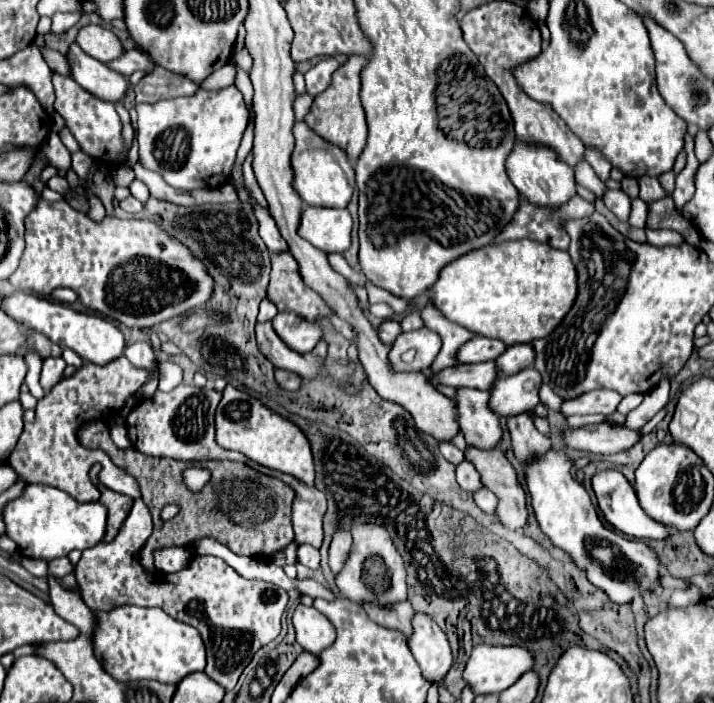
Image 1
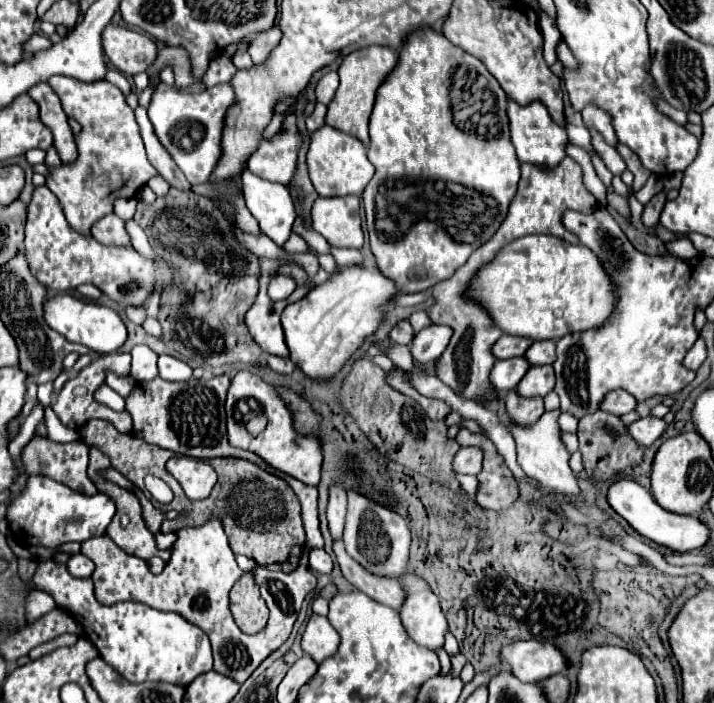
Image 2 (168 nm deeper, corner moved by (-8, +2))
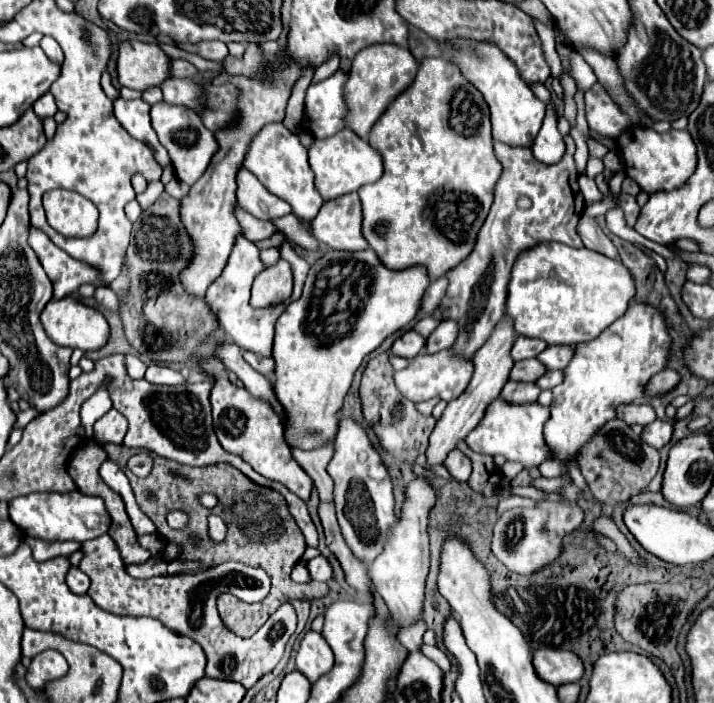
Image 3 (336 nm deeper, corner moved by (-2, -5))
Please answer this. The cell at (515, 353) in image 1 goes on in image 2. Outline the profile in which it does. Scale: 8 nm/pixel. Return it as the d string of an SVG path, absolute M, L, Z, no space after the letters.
M535 341L531 349L527 349L525 359L531 365L547 365L555 361L555 341Z

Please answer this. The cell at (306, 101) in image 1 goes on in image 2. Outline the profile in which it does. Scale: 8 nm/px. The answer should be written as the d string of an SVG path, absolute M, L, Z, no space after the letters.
M317 103L315 105L315 111L307 117L307 131L309 133L315 133L317 129L321 129L325 125L325 113L327 113L327 107L323 103Z

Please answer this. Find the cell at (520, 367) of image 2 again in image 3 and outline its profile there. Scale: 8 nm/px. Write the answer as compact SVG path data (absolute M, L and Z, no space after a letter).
M535 358L533 360L521 360L521 362L513 364L509 380L513 380L513 382L535 382L543 374L545 374L545 366L541 362L537 362Z

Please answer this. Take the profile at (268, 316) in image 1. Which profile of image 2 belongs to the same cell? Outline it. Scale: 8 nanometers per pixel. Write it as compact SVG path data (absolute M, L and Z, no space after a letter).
M275 275L271 279L271 285L269 285L269 297L271 301L281 301L281 299L287 299L293 291L295 291L297 283L293 277L289 275Z

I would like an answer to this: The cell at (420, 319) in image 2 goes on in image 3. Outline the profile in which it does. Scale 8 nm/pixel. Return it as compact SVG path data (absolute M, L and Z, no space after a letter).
M423 316L421 320L415 322L413 328L415 328L423 338L427 338L427 336L437 328L437 324L439 324L439 320L435 320L433 316Z

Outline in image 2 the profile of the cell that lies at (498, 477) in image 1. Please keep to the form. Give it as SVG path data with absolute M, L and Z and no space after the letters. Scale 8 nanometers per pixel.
M461 429L457 433L459 445L473 445L483 451L483 469L477 475L479 489L477 489L477 503L485 509L501 511L513 505L513 501L519 497L517 491L517 479L505 465L503 457L497 453L491 439L483 435L475 435L467 429Z

